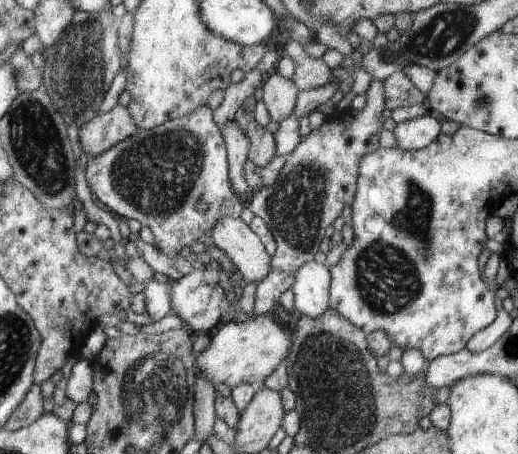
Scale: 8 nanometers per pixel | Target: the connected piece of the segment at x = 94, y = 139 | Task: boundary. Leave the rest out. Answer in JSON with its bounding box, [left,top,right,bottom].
[78,106,137,158]

